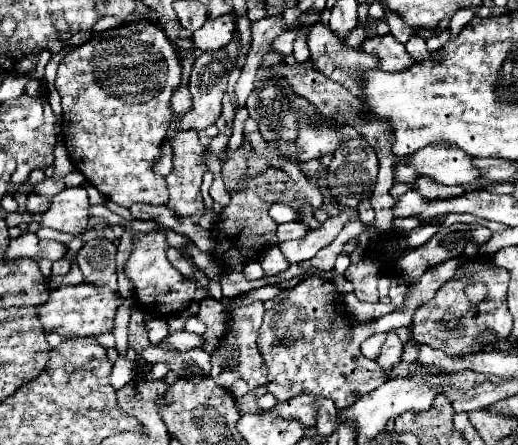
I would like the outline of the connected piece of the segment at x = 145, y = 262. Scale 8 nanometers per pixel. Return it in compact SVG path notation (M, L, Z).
M159 230L153 232L135 232L133 236L133 252L129 256L129 260L125 262L125 276L129 278L129 282L133 284L133 294L137 298L137 302L147 308L147 304L155 304L155 308L159 308L159 312L179 312L179 308L187 308L191 304L193 298L187 296L179 296L179 288L183 288L183 276L179 276L179 272L171 266L171 262L165 256L165 250L169 248L165 234Z

